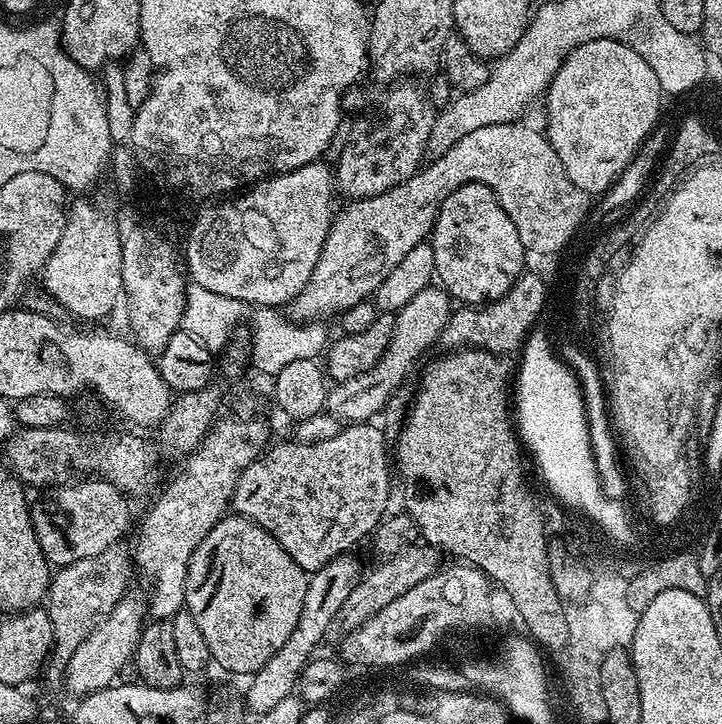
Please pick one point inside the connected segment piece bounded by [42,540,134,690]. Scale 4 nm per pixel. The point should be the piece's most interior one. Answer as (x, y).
(81, 599)

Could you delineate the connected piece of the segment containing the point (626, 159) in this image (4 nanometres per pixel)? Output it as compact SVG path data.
M587 40L585 44L579 44L576 48L565 56L552 76L551 82L548 83L546 89L546 97L548 96L548 128L546 127L546 135L552 144L552 149L558 154L558 158L562 162L562 166L566 170L566 174L570 178L570 182L574 182L574 186L578 186L584 192L589 194L604 194L615 183L617 177L623 174L624 169L631 163L640 151L642 143L652 134L653 129L657 127L656 119L660 116L660 99L662 93L660 83L658 82L658 74L654 74L654 70L650 70L650 66L642 58L642 54L635 52L629 44L623 40Z

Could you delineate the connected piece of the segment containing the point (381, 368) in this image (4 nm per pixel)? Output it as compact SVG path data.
M429 286L418 292L408 304L397 311L393 319L391 344L379 362L370 371L331 387L325 404L326 410L344 422L371 421L374 418L372 416L387 404L420 356L439 341L441 330L445 328L451 313L452 300L446 290L438 286Z

